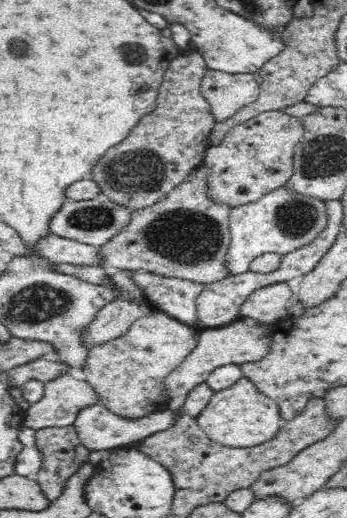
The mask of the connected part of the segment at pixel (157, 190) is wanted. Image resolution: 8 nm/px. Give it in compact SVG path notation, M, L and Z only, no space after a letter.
M197 52L180 53L168 63L161 77L156 108L150 114L143 116L123 141L108 149L93 168L90 177L99 184L103 196L133 211L151 207L167 197L177 186L183 185L187 176L203 165L206 151L211 146L211 130L217 123L209 112L210 105L200 92L201 82L207 70L203 56Z

